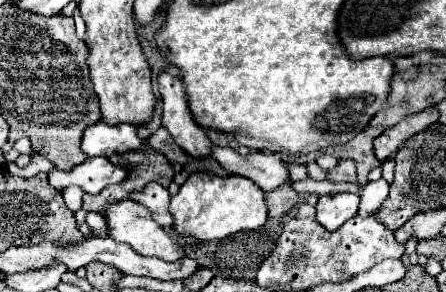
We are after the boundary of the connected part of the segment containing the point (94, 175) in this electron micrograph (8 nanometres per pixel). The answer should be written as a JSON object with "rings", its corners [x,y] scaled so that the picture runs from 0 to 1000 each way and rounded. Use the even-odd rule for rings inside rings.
{"rings":[[[217,534],[195,541],[195,555],[168,568],[168,582],[159,589],[137,589],[119,575],[105,603],[110,630],[123,637],[128,651],[168,630],[182,637],[195,664],[222,664],[235,637],[276,623],[289,603],[289,582],[280,568],[258,568],[244,541]]]}

